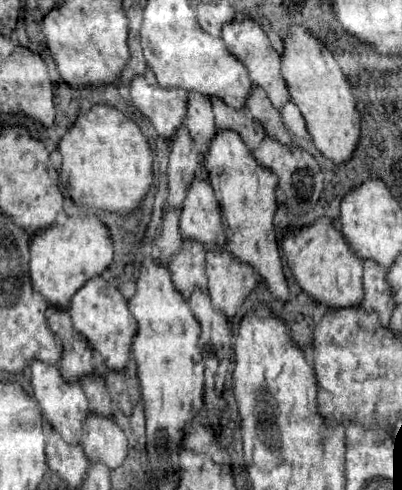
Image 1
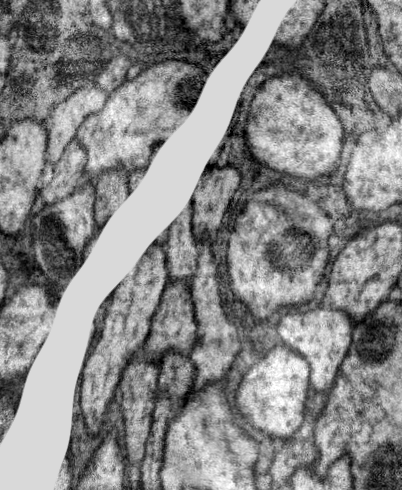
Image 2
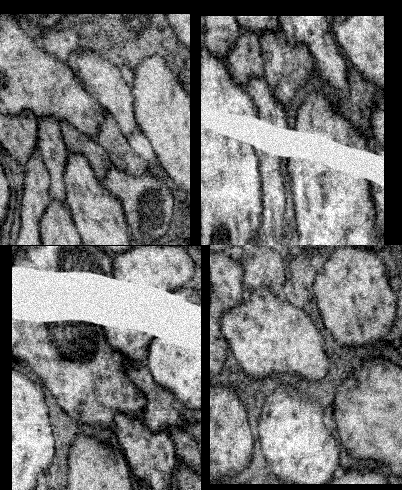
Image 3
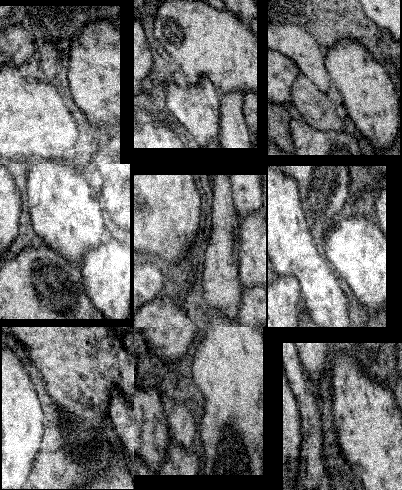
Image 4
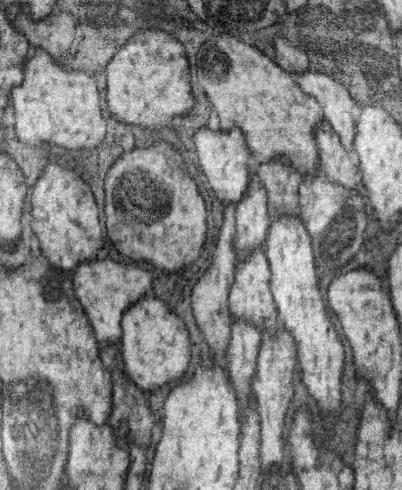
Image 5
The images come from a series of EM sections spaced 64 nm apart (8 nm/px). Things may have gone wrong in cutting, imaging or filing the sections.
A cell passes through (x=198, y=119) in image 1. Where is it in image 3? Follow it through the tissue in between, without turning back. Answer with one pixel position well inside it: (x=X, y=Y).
(x=51, y=147)

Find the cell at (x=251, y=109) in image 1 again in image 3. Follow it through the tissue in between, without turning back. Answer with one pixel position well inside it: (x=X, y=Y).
(x=110, y=138)

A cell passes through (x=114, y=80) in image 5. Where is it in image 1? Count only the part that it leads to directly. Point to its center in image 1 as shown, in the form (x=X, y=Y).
(x=88, y=36)

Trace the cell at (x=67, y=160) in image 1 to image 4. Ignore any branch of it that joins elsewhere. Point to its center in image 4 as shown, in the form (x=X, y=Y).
(x=152, y=205)

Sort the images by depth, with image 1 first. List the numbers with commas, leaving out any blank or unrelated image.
1, 3, 4, 2, 5

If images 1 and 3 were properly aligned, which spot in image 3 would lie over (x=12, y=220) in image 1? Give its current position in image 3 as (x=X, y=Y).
(x=289, y=470)

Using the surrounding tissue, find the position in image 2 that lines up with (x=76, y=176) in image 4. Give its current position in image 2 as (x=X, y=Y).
(x=359, y=231)

